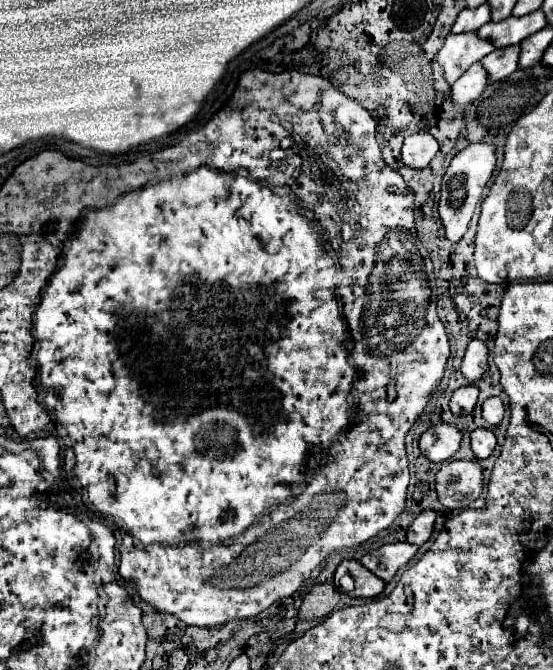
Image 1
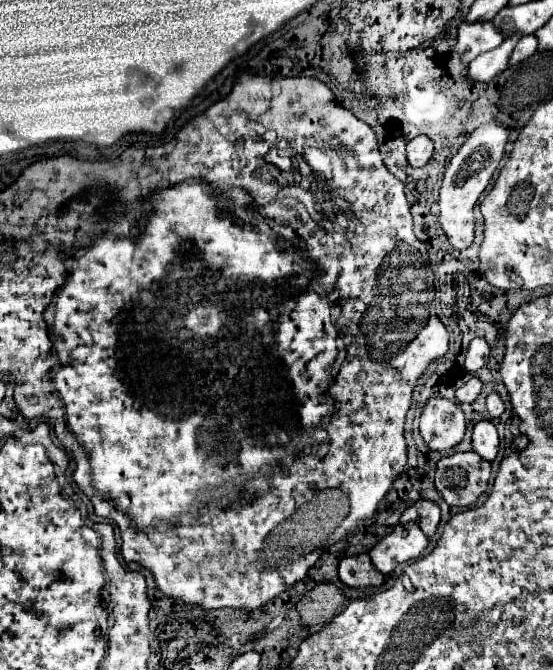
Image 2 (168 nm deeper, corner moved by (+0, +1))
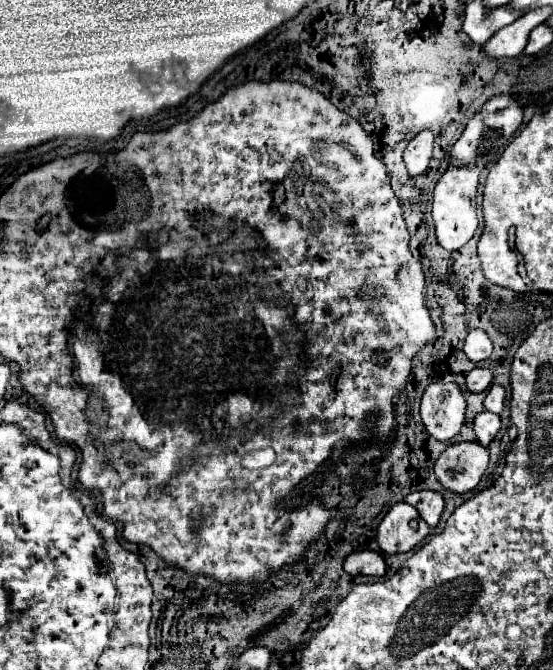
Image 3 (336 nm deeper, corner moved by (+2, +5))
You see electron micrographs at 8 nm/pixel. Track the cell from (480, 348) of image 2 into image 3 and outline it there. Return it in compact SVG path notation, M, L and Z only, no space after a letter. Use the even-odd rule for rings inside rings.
M472 329L466 337L466 343L464 343L464 353L470 361L474 363L480 363L484 359L490 357L492 353L492 341L490 337L486 335L486 331L482 329Z

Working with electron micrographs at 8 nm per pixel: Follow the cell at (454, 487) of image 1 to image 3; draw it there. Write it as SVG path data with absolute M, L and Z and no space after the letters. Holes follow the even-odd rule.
M452 443L446 451L436 459L434 471L438 481L454 491L466 493L474 489L488 467L488 449L480 443Z

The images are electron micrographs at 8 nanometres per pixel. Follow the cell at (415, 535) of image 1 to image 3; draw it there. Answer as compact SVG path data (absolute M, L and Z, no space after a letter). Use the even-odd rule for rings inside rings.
M418 491L418 493L410 493L404 501L414 505L420 511L420 517L430 527L436 527L436 523L440 521L440 515L444 511L442 493L438 493L438 491Z

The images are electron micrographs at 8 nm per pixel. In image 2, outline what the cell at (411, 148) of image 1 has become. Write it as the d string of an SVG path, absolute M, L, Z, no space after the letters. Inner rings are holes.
M418 135L414 137L408 145L406 145L406 155L408 155L408 163L412 167L424 167L434 151L434 143L430 137L426 135Z

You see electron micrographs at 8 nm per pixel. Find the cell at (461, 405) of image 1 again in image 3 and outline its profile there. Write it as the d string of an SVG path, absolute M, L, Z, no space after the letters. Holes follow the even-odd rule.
M476 367L472 369L468 375L466 375L466 387L472 391L472 393L482 393L486 391L490 385L492 385L492 371L486 369L486 367Z

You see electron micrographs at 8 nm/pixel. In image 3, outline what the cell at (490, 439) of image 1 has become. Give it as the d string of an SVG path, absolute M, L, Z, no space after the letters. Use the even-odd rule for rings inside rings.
M482 411L474 417L474 431L476 431L476 437L478 437L480 445L488 447L488 443L496 437L498 429L500 429L500 415Z

